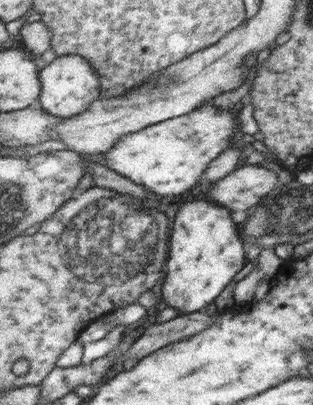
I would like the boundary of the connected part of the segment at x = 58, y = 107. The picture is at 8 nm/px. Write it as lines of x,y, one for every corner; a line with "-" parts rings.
56,56
40,71
42,109
46,109
54,116
62,117
63,120
88,110
88,107
91,107
91,104
100,96
100,77
95,66
85,56

